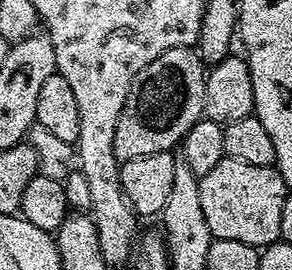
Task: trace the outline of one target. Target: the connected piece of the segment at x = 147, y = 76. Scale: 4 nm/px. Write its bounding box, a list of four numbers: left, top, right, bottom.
[113,47,206,162]

